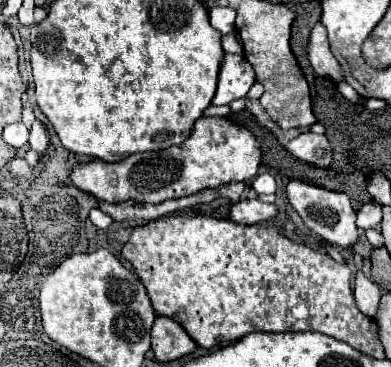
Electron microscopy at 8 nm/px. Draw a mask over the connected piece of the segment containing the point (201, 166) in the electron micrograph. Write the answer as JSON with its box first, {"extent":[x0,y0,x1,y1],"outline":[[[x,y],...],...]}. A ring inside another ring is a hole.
{"extent":[68,117,260,205],"outline":[[[200,117],[196,121],[190,137],[182,145],[176,145],[176,147],[170,147],[164,151],[154,151],[154,153],[136,153],[118,163],[106,163],[102,159],[92,159],[92,161],[76,165],[68,177],[80,191],[92,193],[98,199],[108,201],[108,203],[136,201],[136,203],[156,205],[156,203],[164,203],[168,199],[190,197],[204,189],[218,189],[232,181],[248,181],[258,175],[258,165],[260,165],[260,147],[248,129],[238,127],[222,117]]]}

